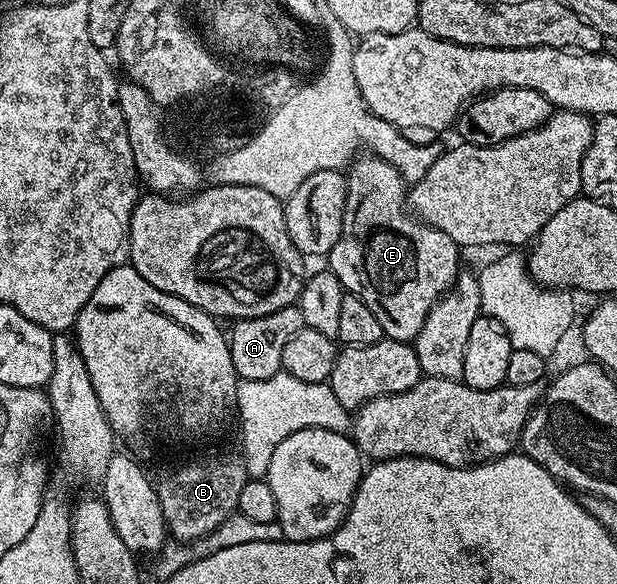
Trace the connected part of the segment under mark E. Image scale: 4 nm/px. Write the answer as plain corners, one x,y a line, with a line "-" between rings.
373,153
359,154
357,158
349,164
348,174
346,175
344,221
340,229
340,237
328,256
328,262
330,262
328,263
328,267
329,270
334,272
334,276
340,280
342,286
346,288
349,294
356,296
357,299
362,299
364,305
368,305
368,309
372,309
372,313
376,313
376,321
380,321
382,334
385,338
395,339
401,343
410,343
417,337
420,333
420,329
424,325
424,321
428,317
428,313
432,307
436,305
438,298
454,284
454,280
457,279
460,274
460,268
458,268
458,254
460,254
459,245
456,241
452,241
452,237
448,237
448,233
440,233
440,229
428,226
427,223
423,223
421,219
412,214
408,206
408,184
402,179
401,173
399,173
393,165
389,164
386,160
382,160
381,157

